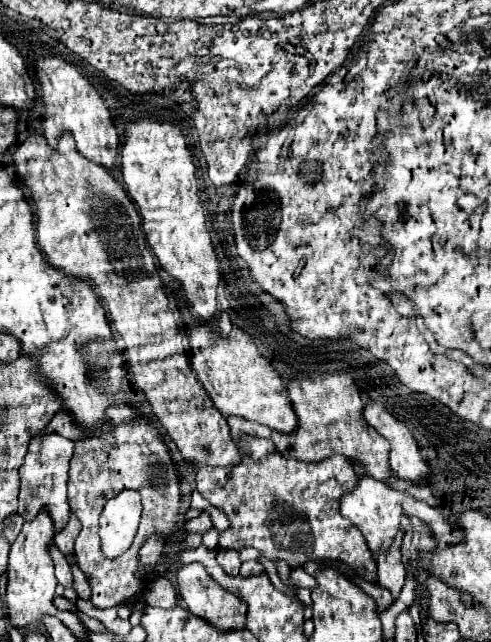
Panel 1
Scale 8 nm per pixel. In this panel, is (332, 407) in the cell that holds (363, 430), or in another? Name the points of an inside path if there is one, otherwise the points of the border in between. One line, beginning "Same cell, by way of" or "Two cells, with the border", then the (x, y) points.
Same cell, by way of (347, 419)

